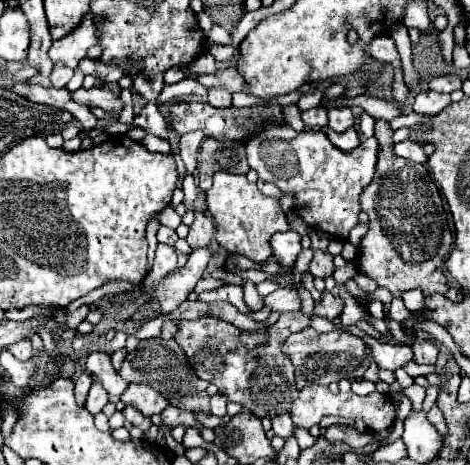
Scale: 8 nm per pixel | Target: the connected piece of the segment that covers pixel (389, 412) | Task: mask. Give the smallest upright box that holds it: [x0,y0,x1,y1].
[292,385,396,431]

